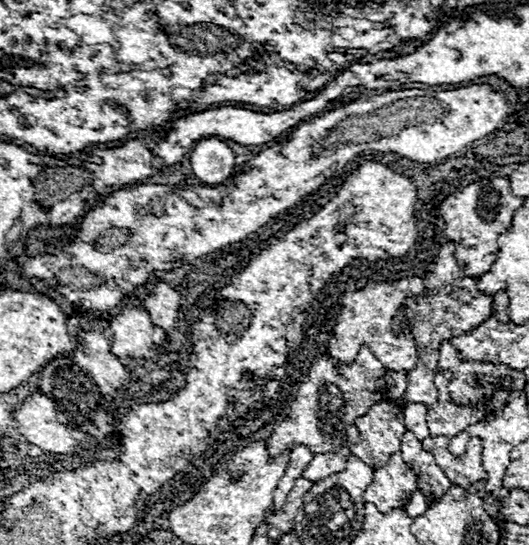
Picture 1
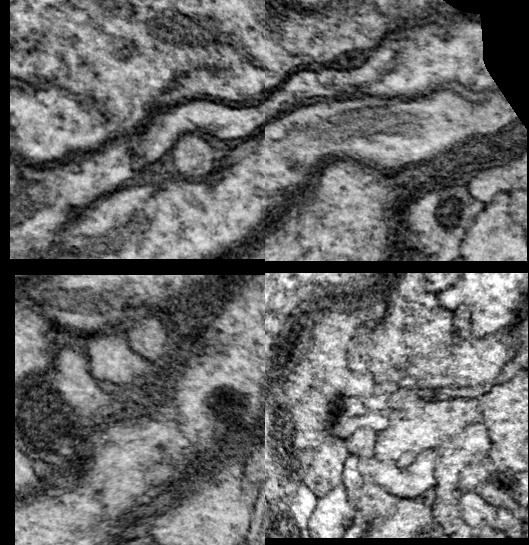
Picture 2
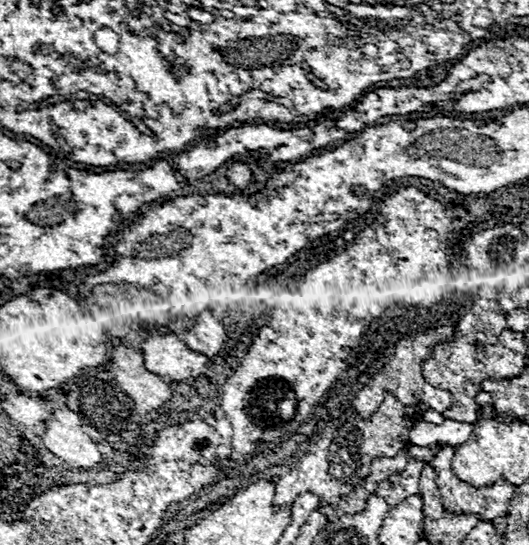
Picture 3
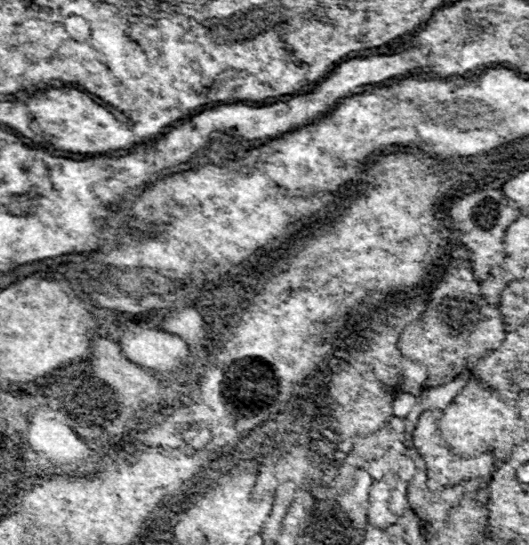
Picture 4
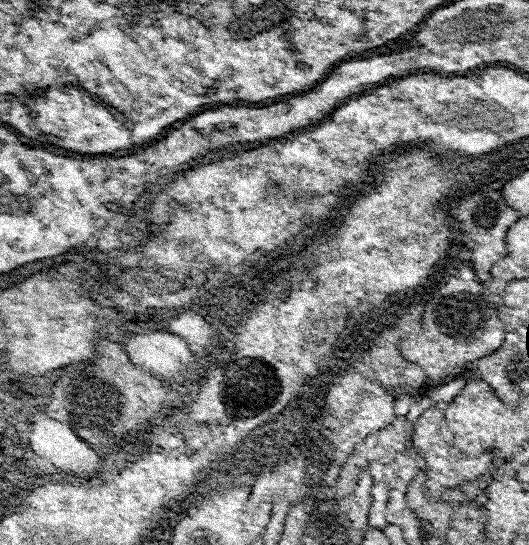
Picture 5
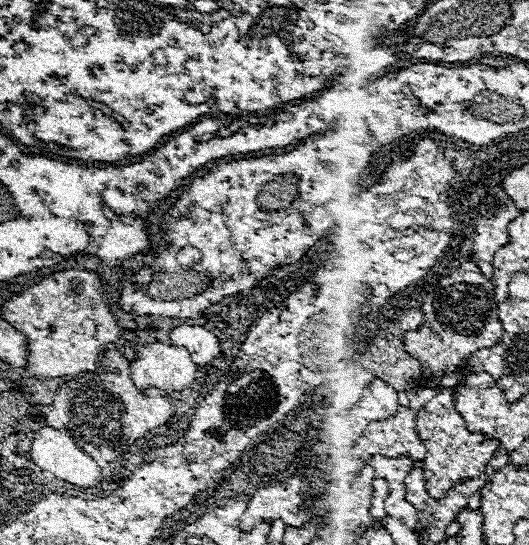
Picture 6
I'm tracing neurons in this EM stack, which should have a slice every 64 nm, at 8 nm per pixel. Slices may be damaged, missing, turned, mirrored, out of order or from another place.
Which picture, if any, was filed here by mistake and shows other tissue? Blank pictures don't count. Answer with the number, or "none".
none

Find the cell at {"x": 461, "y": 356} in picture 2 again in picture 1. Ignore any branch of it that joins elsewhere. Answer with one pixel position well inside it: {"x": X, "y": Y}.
{"x": 497, "y": 340}

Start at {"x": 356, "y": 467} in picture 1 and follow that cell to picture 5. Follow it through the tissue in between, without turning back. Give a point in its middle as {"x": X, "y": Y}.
{"x": 338, "y": 528}

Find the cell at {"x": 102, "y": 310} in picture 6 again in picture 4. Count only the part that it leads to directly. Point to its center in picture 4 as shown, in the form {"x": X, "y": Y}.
{"x": 39, "y": 324}

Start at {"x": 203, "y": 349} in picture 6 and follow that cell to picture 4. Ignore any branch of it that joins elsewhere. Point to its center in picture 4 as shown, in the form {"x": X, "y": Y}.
{"x": 188, "y": 323}

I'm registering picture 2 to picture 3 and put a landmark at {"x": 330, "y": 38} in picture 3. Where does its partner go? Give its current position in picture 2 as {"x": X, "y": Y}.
{"x": 264, "y": 18}

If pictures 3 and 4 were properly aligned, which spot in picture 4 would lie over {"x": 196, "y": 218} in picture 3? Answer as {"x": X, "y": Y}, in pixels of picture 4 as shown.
{"x": 177, "y": 199}

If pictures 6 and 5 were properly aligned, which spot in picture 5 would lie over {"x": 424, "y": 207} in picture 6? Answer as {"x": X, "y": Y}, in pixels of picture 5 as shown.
{"x": 423, "y": 216}

